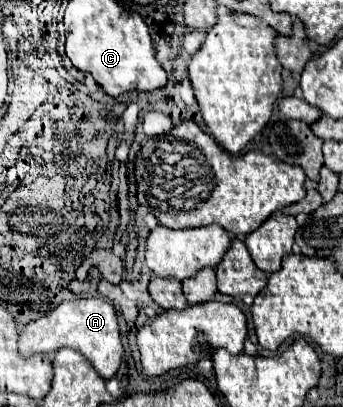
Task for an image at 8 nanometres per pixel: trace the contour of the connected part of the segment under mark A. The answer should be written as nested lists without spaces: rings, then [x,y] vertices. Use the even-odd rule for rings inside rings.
[[[102,297],[64,301],[54,311],[28,323],[20,335],[20,355],[24,357],[32,357],[36,353],[54,353],[62,347],[80,351],[104,379],[112,379],[120,369],[124,355],[114,305]]]

